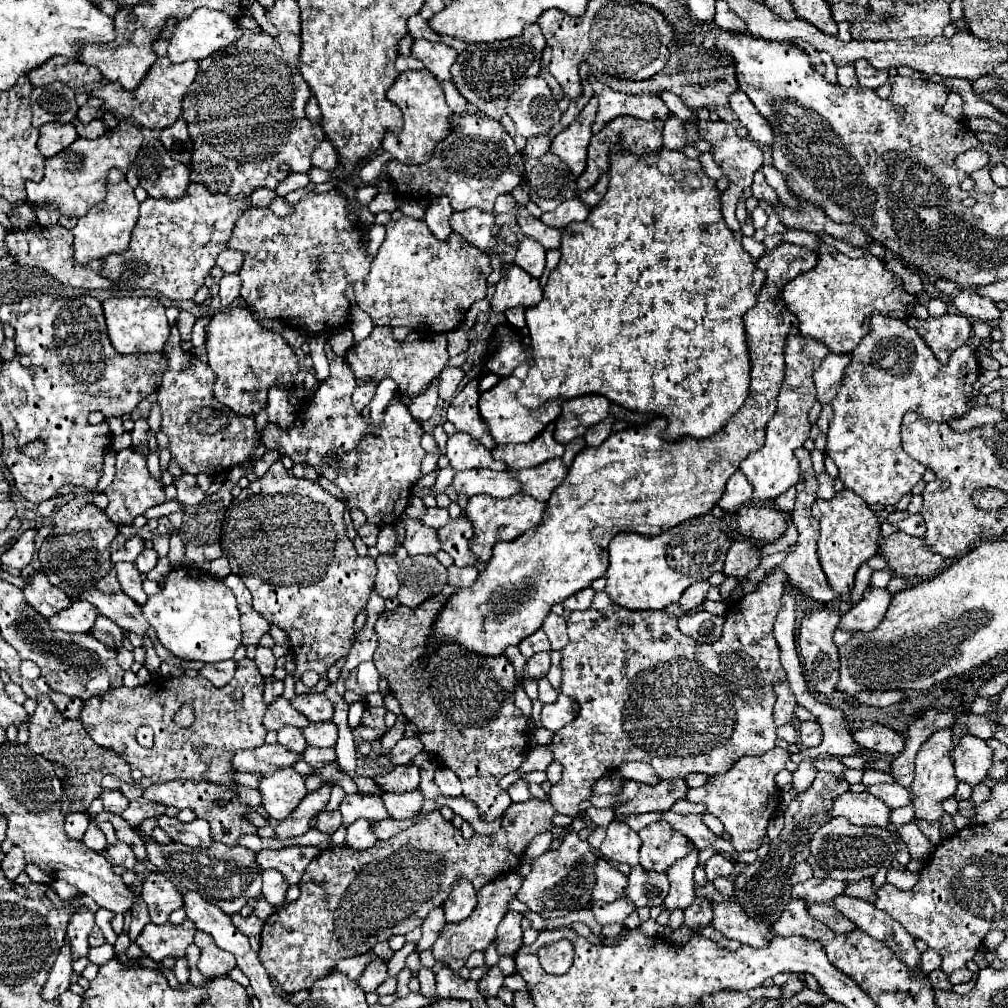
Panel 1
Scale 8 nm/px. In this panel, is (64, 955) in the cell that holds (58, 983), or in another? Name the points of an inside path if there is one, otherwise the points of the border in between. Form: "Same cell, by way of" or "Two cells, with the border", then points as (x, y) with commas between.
Same cell, by way of (58, 969)

